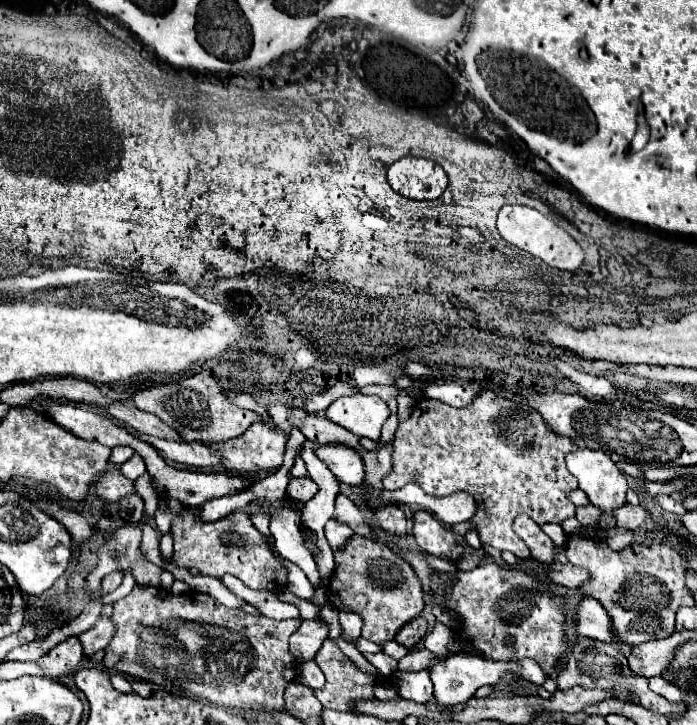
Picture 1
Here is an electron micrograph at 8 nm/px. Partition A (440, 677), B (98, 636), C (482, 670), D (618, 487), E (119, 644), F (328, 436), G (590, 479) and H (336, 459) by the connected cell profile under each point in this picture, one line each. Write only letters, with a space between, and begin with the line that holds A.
A C
B
D G
E
F
H

